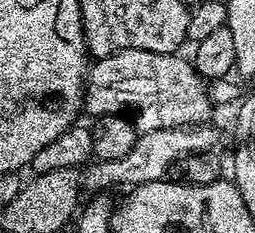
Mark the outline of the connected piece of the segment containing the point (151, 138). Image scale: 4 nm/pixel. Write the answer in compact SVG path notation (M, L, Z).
M213 125L180 128L160 128L139 133L136 144L132 144L132 152L128 156L120 156L120 160L94 160L81 171L81 189L94 196L101 195L112 186L133 188L149 182L163 181L173 171L174 165L184 156L195 154L201 150L214 150L217 147L218 134Z

